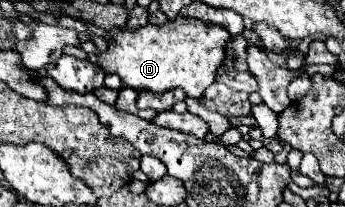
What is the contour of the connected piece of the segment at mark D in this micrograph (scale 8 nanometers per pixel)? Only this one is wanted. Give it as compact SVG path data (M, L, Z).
M180 17L180 25L174 25L172 21L168 21L164 25L148 23L142 29L128 29L128 27L108 29L108 37L106 37L108 49L102 57L98 57L96 65L100 65L104 75L118 75L126 87L136 89L136 91L164 93L168 89L180 87L180 89L184 89L184 93L188 97L200 97L206 91L206 87L210 87L214 83L216 69L226 59L224 43L228 39L230 39L230 33L226 29L222 29L220 25L208 25L204 21L196 21L196 19L188 19L188 17Z

